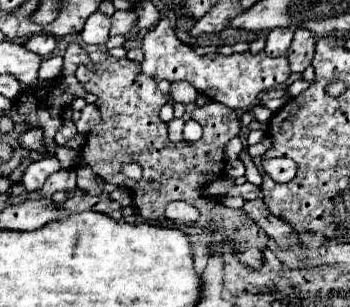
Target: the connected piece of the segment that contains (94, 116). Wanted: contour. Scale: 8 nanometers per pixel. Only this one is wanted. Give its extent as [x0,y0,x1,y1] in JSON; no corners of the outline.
[75,104,100,134]

